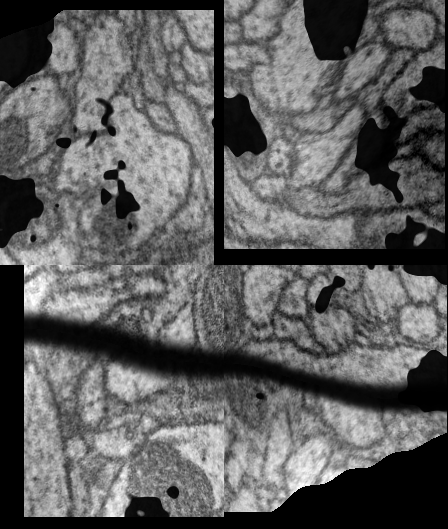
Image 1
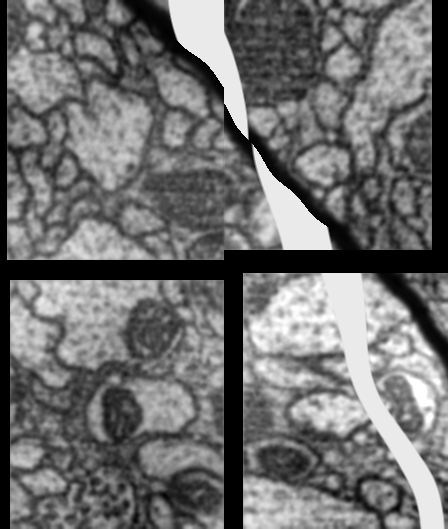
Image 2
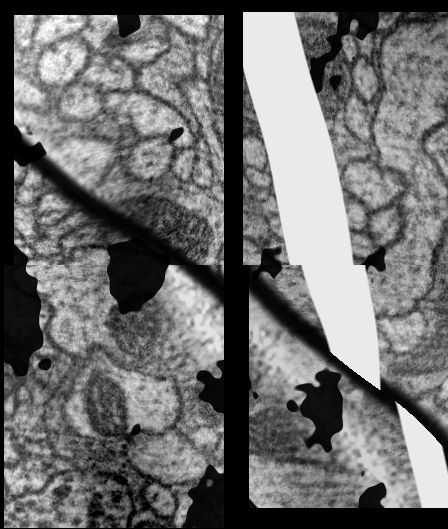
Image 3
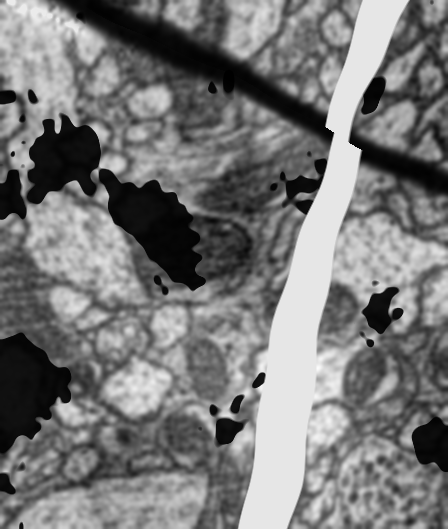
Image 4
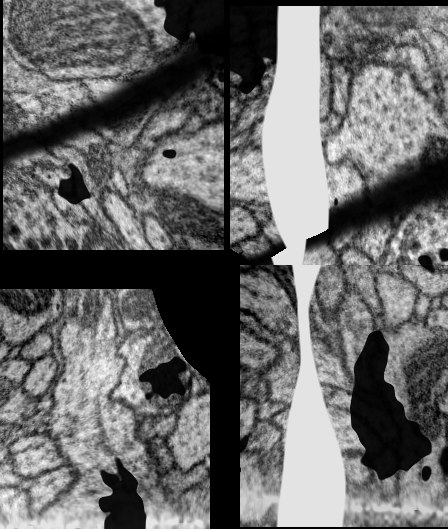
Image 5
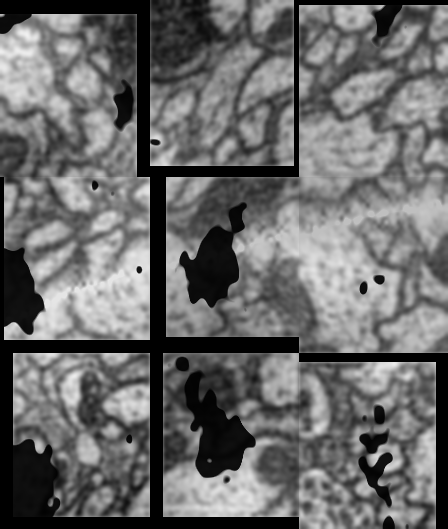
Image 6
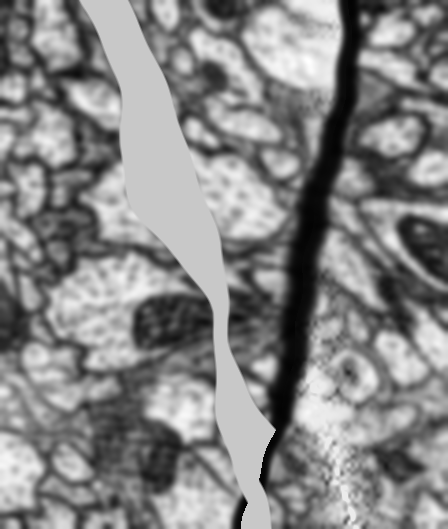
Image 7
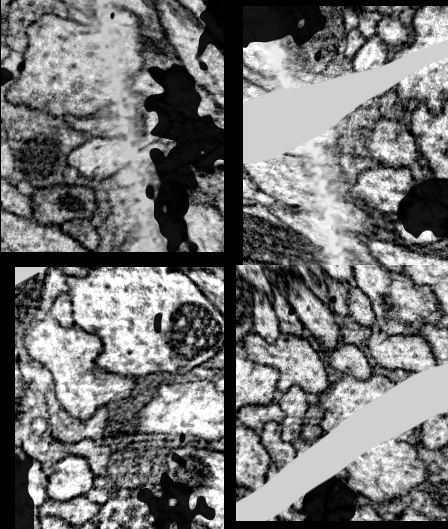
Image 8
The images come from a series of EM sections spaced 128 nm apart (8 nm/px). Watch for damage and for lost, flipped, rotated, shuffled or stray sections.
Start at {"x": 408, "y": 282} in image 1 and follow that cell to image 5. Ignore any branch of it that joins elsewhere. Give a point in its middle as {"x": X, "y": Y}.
{"x": 16, "y": 370}

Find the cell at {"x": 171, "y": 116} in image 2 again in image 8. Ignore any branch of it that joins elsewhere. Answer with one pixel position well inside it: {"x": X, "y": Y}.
{"x": 437, "y": 432}

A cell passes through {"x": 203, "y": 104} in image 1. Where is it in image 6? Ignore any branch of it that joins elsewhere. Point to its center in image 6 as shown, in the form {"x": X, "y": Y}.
{"x": 390, "y": 182}

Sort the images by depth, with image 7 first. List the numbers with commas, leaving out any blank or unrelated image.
7, 8, 6, 2, 3, 4, 5, 1

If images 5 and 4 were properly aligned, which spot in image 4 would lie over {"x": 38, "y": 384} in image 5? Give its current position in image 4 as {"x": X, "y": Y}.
{"x": 96, "y": 56}

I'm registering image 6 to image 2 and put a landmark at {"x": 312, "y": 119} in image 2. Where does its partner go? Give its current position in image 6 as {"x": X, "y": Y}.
{"x": 118, "y": 147}

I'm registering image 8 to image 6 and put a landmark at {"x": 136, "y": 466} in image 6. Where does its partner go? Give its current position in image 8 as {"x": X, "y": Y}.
{"x": 88, "y": 222}

